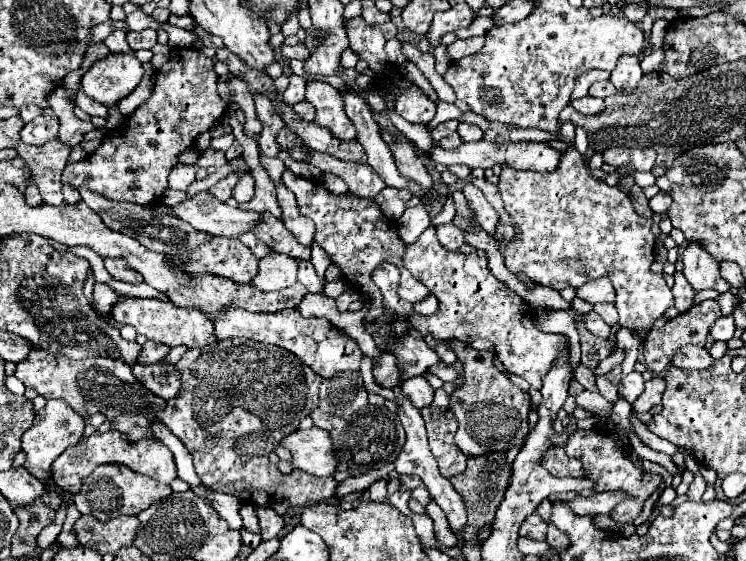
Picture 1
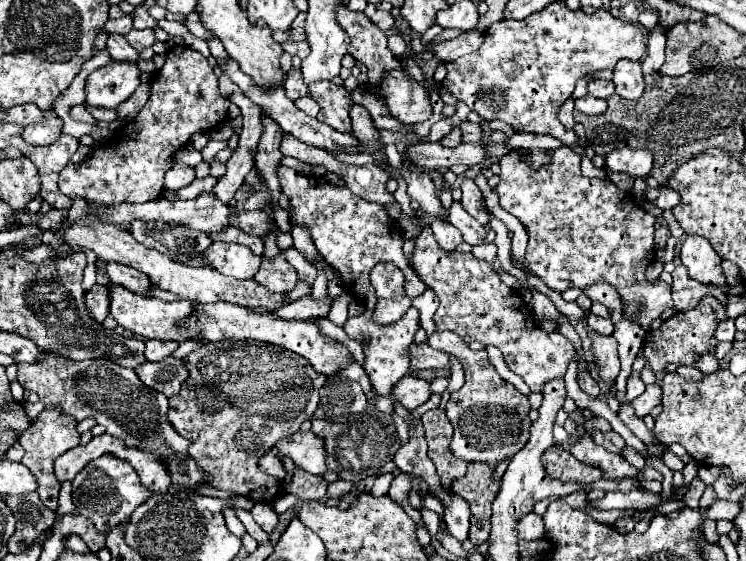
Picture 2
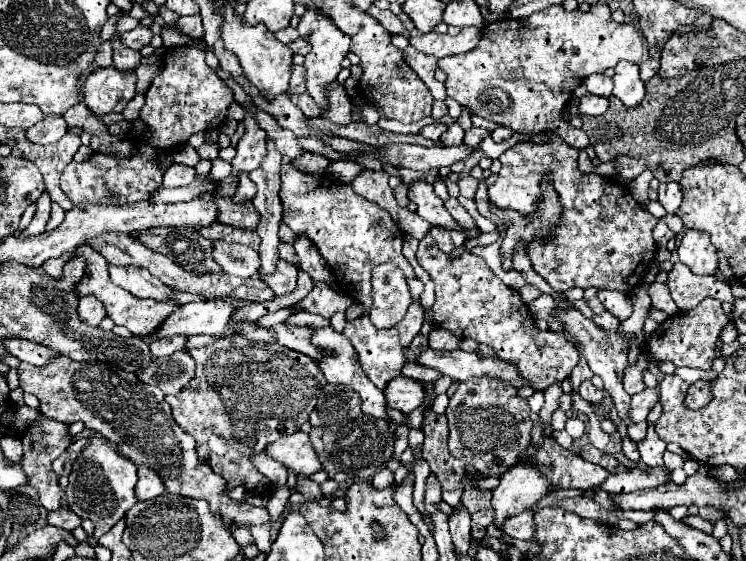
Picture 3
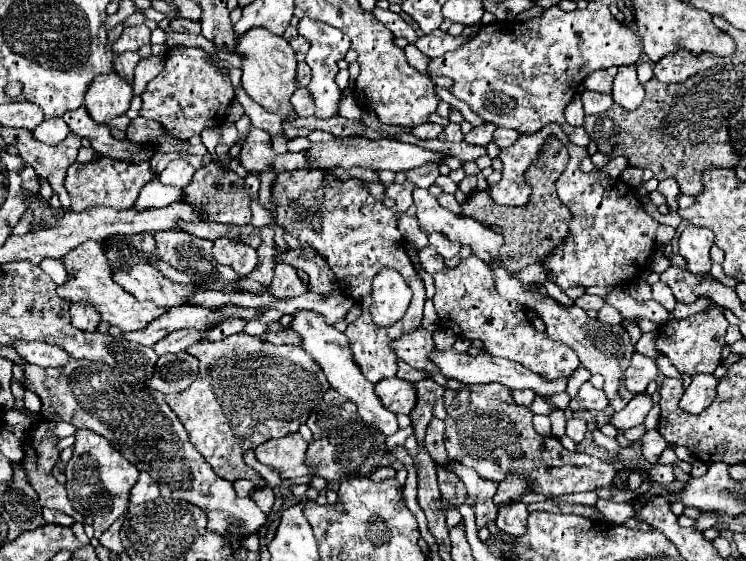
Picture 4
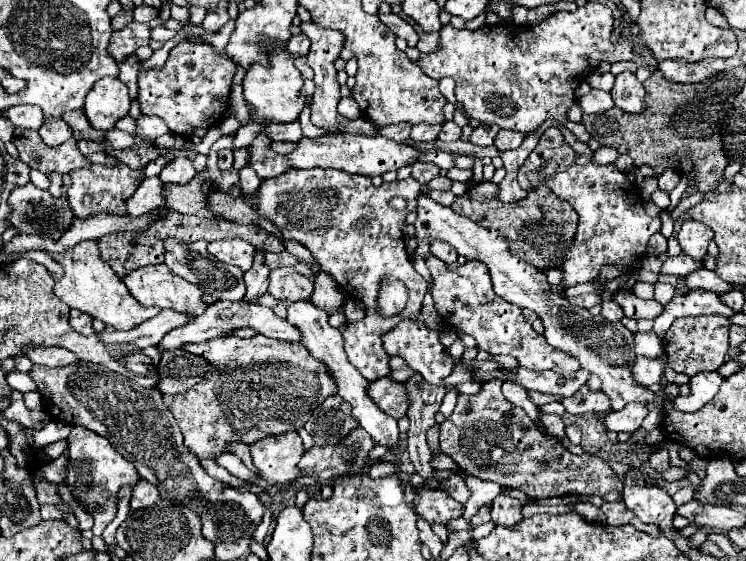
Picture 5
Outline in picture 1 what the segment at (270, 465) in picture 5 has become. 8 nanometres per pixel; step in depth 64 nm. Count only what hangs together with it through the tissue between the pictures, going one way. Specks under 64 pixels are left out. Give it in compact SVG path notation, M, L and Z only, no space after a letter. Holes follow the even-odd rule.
M322 428L296 430L282 440L292 454L292 468L312 476L332 476L338 468L338 458L332 448L332 438Z

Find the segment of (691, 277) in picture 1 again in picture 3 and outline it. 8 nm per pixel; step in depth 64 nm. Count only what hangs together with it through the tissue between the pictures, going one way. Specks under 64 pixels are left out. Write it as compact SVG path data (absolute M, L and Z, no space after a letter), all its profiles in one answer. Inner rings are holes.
M686 230L678 248L678 256L680 256L680 262L692 270L692 274L716 276L718 254L708 234Z

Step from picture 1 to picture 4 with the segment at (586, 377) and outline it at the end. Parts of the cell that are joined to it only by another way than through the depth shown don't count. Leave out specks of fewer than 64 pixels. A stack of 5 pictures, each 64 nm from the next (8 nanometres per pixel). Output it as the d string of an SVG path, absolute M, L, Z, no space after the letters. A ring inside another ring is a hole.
M584 382L578 398L572 400L570 408L572 410L604 410L608 406L608 398L602 390L596 390L590 382Z

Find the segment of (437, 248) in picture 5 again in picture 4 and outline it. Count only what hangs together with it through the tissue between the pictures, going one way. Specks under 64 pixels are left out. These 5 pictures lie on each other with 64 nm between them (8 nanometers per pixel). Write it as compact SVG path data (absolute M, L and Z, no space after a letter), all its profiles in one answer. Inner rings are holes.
M432 232L430 236L428 236L428 240L430 240L430 244L438 250L438 254L444 258L444 260L450 260L450 258L454 258L458 252L460 252L460 242L454 242L454 240L448 240L444 234L440 234L440 232Z

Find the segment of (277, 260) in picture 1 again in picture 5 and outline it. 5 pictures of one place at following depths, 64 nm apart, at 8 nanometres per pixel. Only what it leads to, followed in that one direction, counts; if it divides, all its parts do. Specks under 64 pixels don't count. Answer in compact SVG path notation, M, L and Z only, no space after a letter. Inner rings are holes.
M284 266L270 272L268 292L278 300L308 300L312 296L312 290L312 280L300 276L294 268Z

